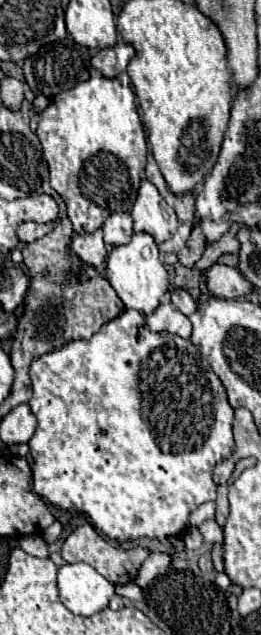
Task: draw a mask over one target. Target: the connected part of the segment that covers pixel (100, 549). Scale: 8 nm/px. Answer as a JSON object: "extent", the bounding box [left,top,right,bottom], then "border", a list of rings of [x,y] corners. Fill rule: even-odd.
{"extent":[62,524,150,584],"border":[[[84,524],[80,528],[76,528],[64,542],[62,546],[62,558],[66,562],[86,562],[90,564],[96,572],[100,572],[106,580],[110,580],[112,584],[128,584],[128,582],[134,582],[136,580],[136,574],[138,574],[138,568],[140,564],[146,560],[146,556],[150,554],[148,550],[144,548],[130,548],[130,550],[124,550],[124,548],[118,548],[118,546],[112,546],[108,544],[90,524]]]}

